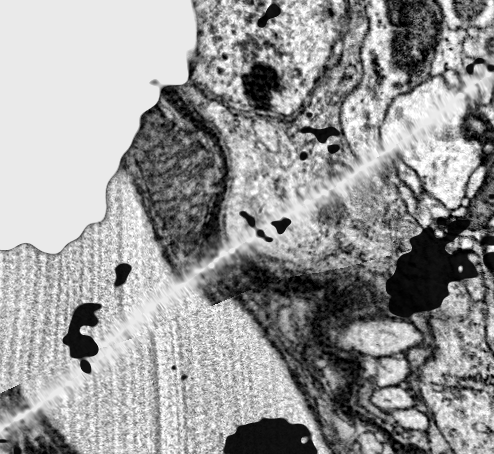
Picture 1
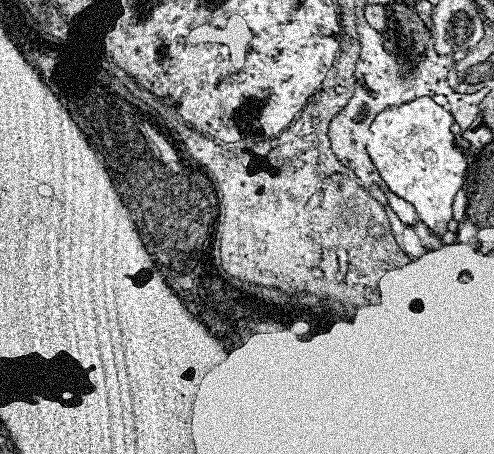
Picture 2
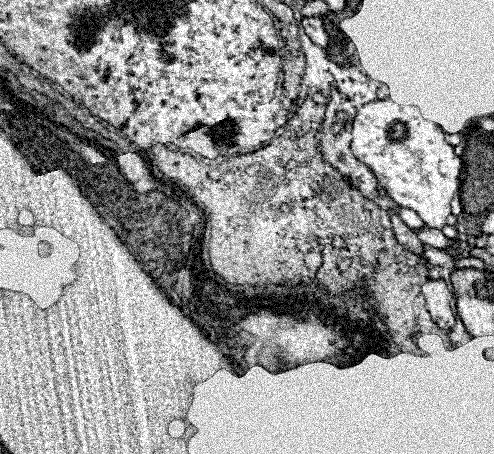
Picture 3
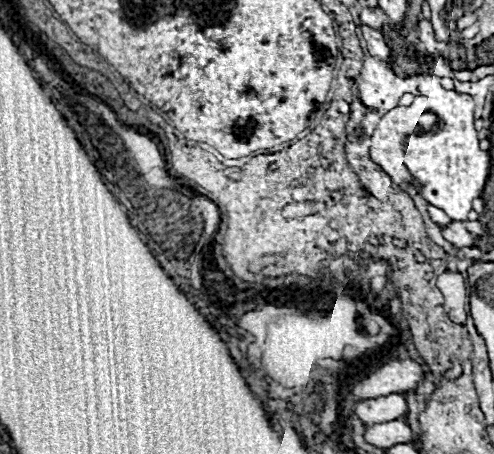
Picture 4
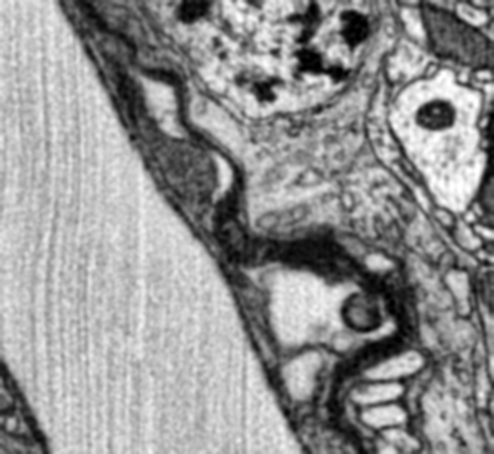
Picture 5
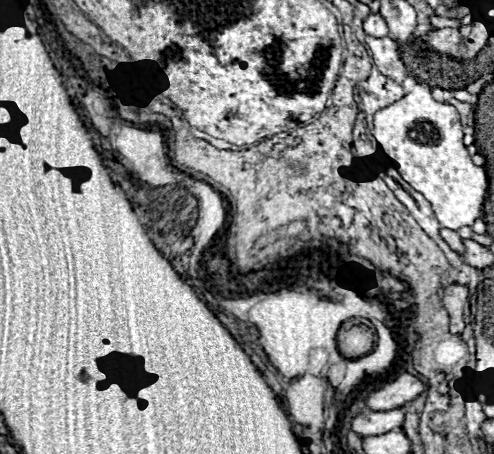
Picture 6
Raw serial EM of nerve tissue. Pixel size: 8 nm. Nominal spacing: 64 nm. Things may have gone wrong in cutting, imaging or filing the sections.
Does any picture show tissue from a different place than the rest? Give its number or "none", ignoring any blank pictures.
none

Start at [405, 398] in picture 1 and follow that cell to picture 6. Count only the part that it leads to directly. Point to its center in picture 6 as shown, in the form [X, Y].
[392, 445]

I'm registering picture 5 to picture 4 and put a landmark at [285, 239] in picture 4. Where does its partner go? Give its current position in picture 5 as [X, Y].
[295, 203]

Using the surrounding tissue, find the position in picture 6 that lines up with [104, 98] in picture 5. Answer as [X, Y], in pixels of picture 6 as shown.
[80, 148]

